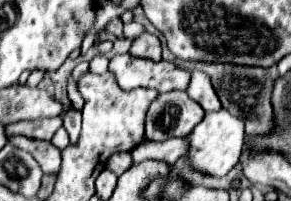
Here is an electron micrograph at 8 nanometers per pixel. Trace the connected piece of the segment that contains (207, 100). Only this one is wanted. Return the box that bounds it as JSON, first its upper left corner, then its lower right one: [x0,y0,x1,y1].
[186,71,220,113]

